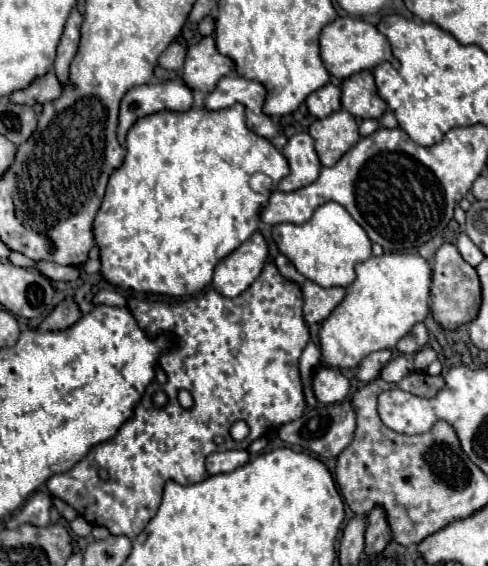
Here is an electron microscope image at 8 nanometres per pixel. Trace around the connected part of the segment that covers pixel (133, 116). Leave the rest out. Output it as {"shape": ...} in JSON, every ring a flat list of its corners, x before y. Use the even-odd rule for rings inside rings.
{"shape":[[178,78,162,84,144,84,126,92,120,104,118,118,118,140,124,144,128,128,154,112,176,110,178,114,192,106,192,90]]}

